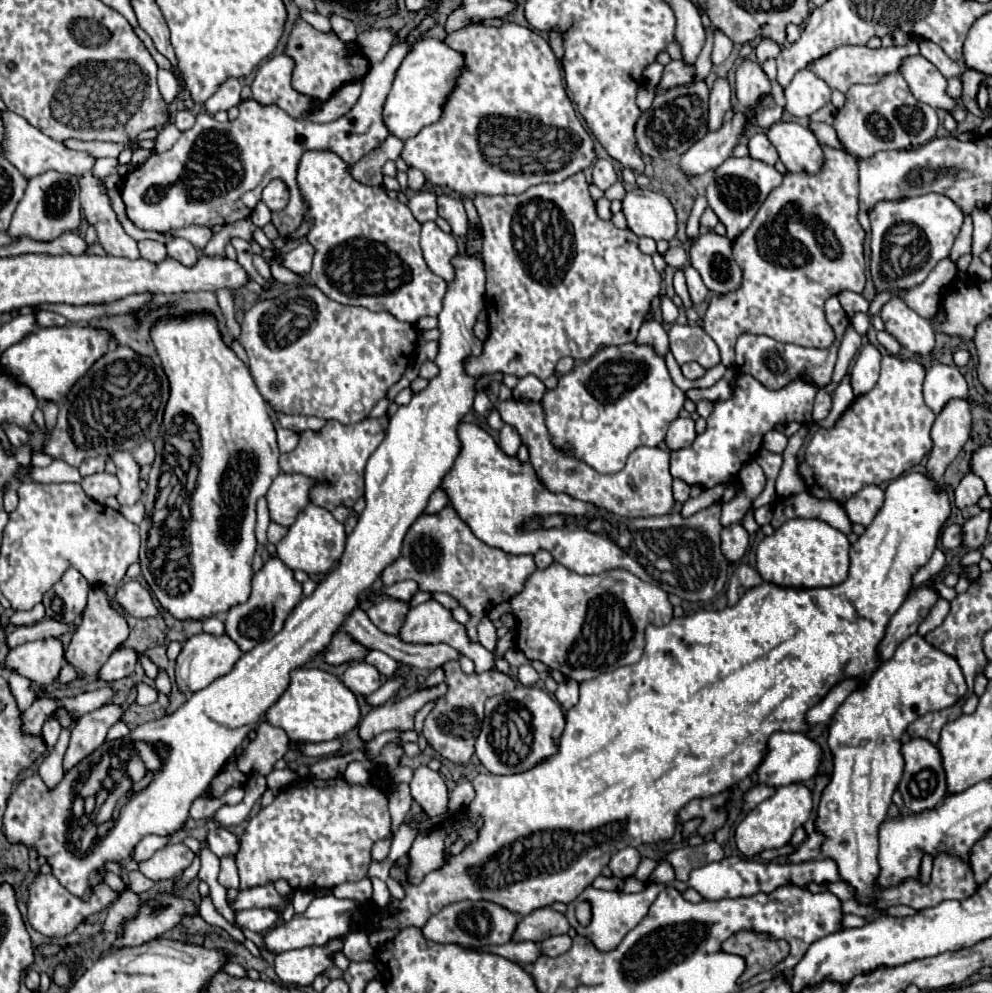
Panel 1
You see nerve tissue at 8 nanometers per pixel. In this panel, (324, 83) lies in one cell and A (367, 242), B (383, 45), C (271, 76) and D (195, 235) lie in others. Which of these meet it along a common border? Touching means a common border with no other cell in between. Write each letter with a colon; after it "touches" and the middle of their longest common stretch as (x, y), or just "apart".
A: apart
B: touches (366, 58)
C: touches (310, 95)
D: apart

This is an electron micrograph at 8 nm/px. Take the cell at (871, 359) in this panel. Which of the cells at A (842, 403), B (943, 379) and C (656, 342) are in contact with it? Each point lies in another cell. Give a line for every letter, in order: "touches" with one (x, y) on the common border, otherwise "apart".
A: touches (850, 385)
B: apart
C: apart

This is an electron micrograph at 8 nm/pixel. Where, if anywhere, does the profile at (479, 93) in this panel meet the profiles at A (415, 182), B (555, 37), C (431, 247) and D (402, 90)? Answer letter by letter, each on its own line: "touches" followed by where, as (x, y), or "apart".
A: touches (421, 173)
B: touches (553, 52)
C: apart
D: touches (447, 94)

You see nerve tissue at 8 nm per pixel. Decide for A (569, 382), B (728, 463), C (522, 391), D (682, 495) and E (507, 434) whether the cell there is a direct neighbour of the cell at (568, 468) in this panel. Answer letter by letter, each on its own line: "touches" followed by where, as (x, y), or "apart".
A: touches (581, 460)
B: touches (669, 465)
C: touches (525, 401)
D: touches (672, 493)
E: touches (516, 430)

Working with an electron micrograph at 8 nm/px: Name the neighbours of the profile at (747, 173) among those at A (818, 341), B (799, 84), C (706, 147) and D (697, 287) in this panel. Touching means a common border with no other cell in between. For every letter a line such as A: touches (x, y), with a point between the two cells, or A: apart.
A: touches (759, 208)
B: apart
C: touches (722, 163)
D: apart

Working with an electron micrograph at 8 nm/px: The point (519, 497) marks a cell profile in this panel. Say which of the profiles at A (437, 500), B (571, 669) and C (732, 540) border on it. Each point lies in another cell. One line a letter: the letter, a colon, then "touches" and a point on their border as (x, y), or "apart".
A: touches (446, 492)
B: touches (613, 569)
C: touches (721, 548)

